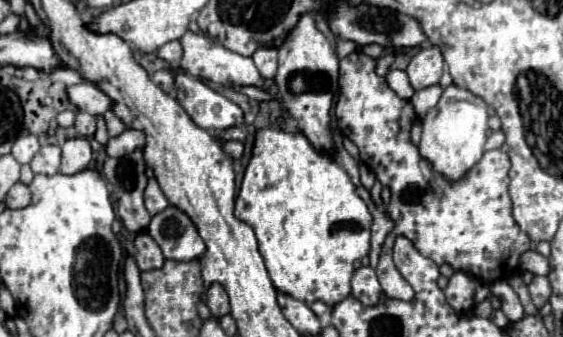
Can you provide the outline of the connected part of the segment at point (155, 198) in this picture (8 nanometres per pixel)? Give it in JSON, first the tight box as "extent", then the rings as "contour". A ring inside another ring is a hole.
{"extent":[145,179,169,215],"contour":[[[149,179],[147,189],[145,189],[145,207],[147,207],[147,211],[149,211],[151,215],[155,215],[155,213],[163,211],[167,205],[169,205],[169,201],[167,201],[167,197],[163,195],[163,191],[159,189],[157,181],[155,181],[155,179]]]}

